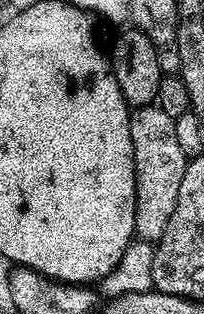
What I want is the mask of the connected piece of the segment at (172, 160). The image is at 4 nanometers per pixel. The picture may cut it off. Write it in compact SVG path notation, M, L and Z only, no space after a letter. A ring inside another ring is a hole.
M155 104L131 112L129 134L133 138L133 162L135 163L135 234L140 240L158 242L173 218L173 206L177 206L177 194L181 191L181 178L188 162L177 142L175 120Z

